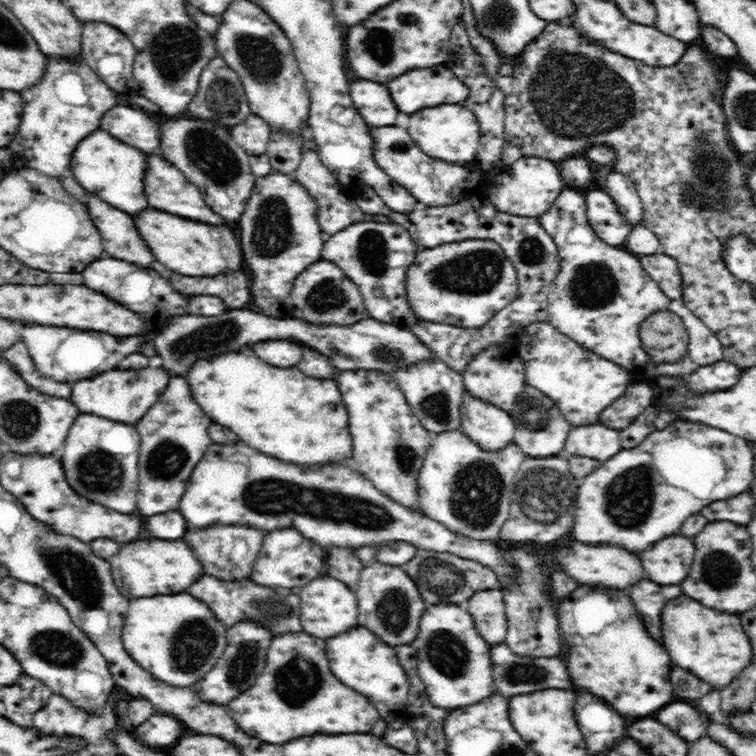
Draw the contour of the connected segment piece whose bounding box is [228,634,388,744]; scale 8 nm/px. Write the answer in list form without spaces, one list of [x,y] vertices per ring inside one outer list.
[[[280,634],[274,636],[268,648],[266,667],[252,688],[246,690],[232,702],[228,709],[237,726],[254,738],[260,738],[268,744],[286,744],[300,736],[312,734],[374,734],[382,736],[386,732],[386,722],[378,716],[376,707],[370,704],[366,696],[355,692],[342,683],[331,670],[326,658],[326,642],[310,634]]]

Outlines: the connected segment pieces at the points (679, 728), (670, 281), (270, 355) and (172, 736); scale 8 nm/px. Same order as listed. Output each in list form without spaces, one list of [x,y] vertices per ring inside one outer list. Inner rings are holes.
[[[674,702],[674,704],[668,704],[663,706],[662,710],[658,710],[656,714],[656,720],[664,722],[670,730],[674,730],[676,734],[680,734],[680,738],[684,740],[698,740],[700,734],[704,736],[706,734],[706,722],[698,718],[699,714],[690,706],[690,704],[684,704],[684,702]]]
[[[666,254],[638,256],[642,268],[658,283],[664,294],[671,299],[682,299],[683,278],[676,259]]]
[[[272,339],[266,342],[258,342],[252,346],[256,350],[258,358],[269,365],[287,369],[296,367],[302,358],[304,345],[299,342],[287,339]]]
[[[156,713],[144,724],[136,726],[136,736],[148,746],[170,746],[180,738],[180,734],[182,724],[164,713]]]

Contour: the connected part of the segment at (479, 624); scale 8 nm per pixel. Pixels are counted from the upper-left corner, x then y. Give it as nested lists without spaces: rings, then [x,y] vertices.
[[[500,589],[475,592],[466,602],[476,630],[491,645],[504,643],[507,633],[507,616],[504,614],[504,599]]]

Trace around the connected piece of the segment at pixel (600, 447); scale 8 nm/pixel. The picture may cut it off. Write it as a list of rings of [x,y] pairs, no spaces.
[[[592,423],[592,426],[574,426],[566,442],[566,452],[576,456],[588,456],[596,460],[608,460],[622,450],[619,430]]]

